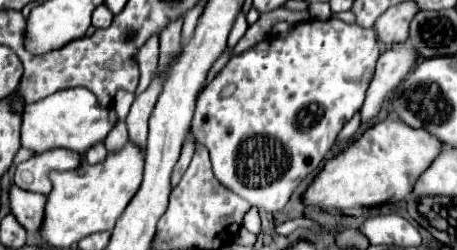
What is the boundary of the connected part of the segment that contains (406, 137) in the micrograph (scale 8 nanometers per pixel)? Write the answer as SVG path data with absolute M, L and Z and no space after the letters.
M386 118L382 122L376 122L370 126L364 134L360 134L348 148L344 148L340 154L330 158L324 168L316 174L316 178L308 184L306 192L302 194L302 204L304 206L320 206L324 210L350 210L350 208L360 208L360 206L378 206L384 202L400 202L410 194L414 188L416 178L432 164L432 160L440 152L440 142L428 134L426 130L414 130L408 124L404 124L398 118Z

